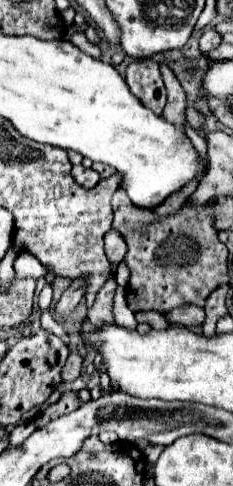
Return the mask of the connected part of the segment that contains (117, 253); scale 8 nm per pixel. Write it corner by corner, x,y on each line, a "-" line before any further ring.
110,230
104,236
104,252
106,252
106,258
112,264
118,264
124,258
124,254
126,254
126,242
124,242
124,238
116,230

